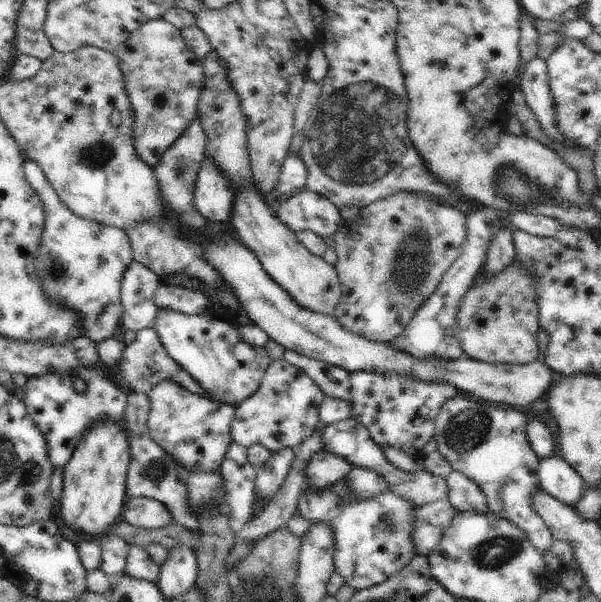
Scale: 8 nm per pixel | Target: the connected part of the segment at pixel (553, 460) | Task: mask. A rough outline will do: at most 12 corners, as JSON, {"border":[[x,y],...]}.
{"border":[[559,454],[541,458],[540,488],[573,507],[585,482]]}

